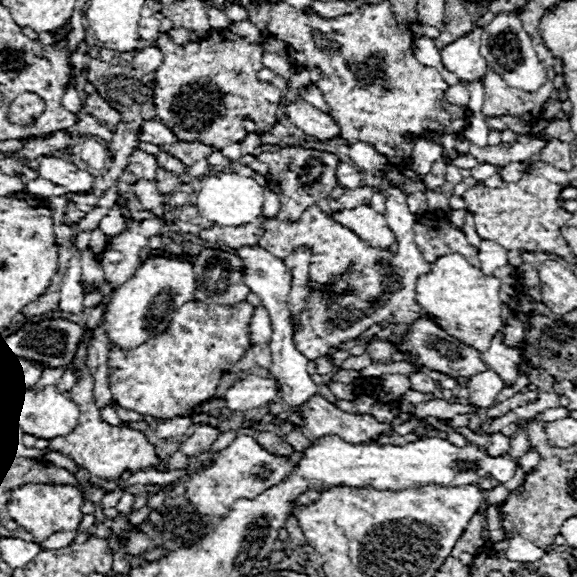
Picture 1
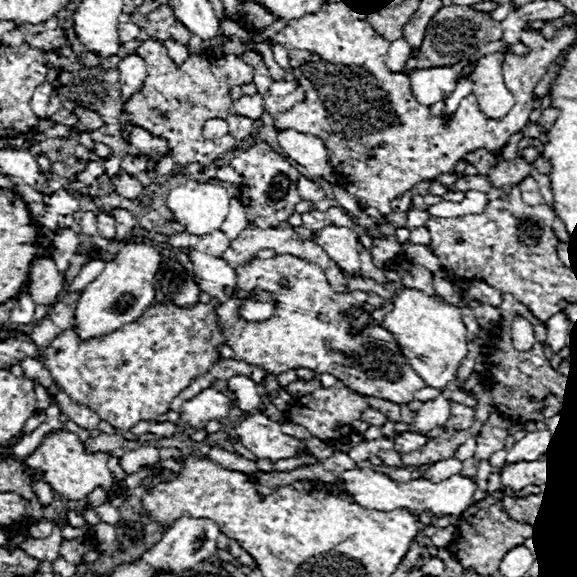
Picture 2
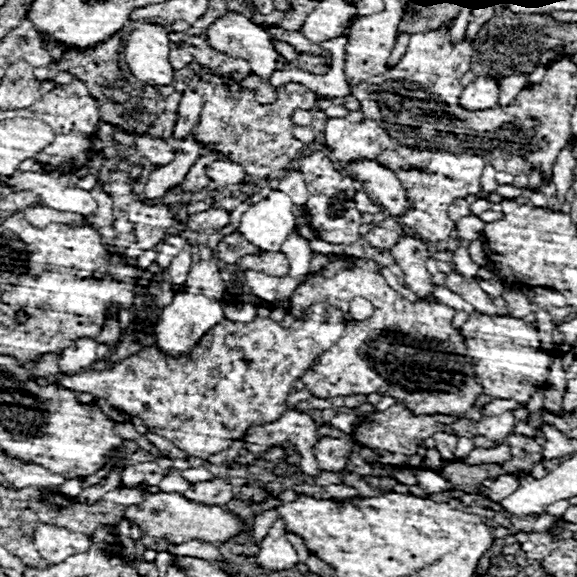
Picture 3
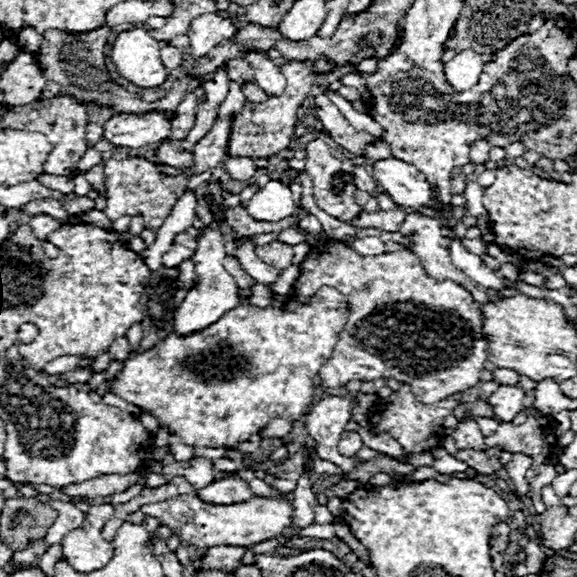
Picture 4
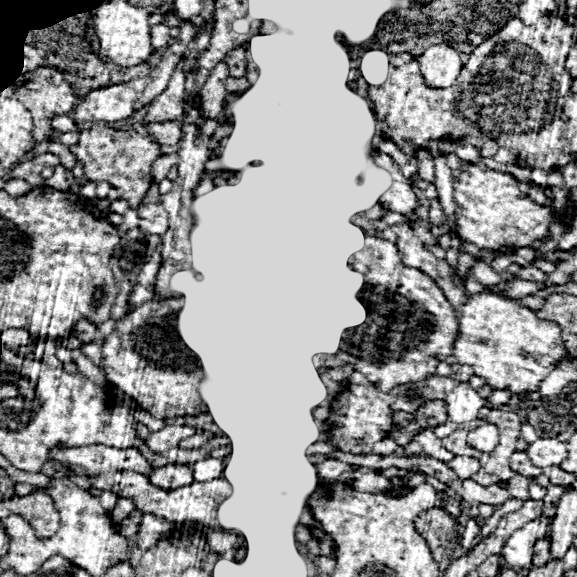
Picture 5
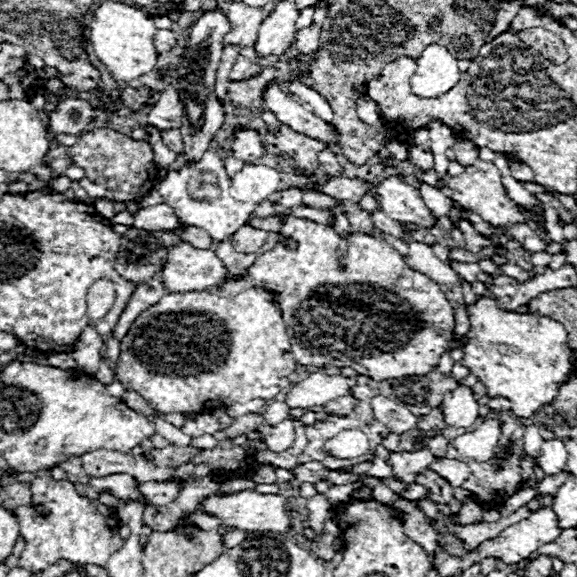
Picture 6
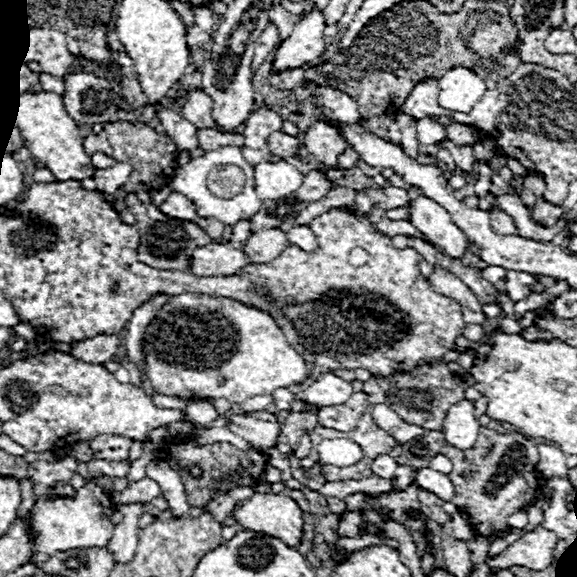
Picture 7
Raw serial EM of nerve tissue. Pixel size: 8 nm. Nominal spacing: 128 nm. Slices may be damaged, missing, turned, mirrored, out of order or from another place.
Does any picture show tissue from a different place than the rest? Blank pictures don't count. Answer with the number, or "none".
none

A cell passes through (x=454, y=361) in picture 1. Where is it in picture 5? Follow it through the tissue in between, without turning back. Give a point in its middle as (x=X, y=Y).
(x=394, y=324)

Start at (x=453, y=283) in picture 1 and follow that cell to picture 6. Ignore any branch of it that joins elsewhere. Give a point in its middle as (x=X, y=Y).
(x=526, y=358)

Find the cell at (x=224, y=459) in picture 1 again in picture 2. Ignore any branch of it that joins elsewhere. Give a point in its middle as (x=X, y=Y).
(x=302, y=535)

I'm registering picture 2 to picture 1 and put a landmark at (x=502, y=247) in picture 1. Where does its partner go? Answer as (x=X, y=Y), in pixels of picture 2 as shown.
(x=463, y=276)

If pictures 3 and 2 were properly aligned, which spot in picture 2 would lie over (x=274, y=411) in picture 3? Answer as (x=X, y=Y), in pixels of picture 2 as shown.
(x=203, y=389)

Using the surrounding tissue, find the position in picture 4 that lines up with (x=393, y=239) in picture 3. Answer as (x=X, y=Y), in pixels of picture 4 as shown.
(x=395, y=218)

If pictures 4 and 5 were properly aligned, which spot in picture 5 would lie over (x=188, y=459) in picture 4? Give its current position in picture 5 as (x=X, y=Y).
(x=145, y=432)

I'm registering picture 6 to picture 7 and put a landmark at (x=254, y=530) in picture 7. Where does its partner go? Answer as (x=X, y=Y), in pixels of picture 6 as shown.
(x=258, y=532)

